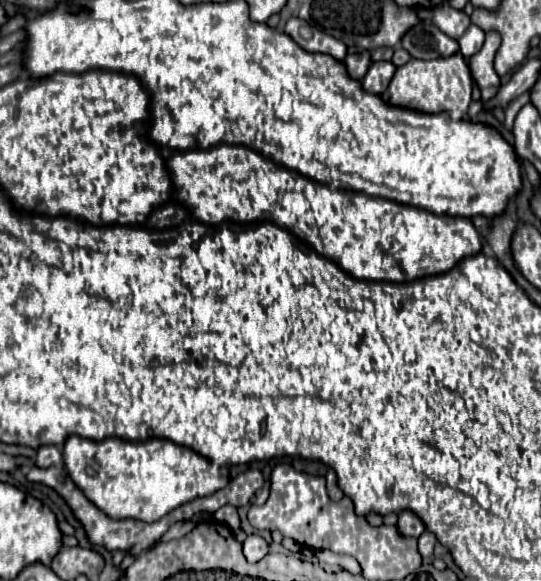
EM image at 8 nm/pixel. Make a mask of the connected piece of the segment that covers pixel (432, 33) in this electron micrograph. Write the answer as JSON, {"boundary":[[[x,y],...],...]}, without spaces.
{"boundary":[[[418,23],[412,29],[408,29],[404,33],[400,45],[416,59],[448,57],[460,49],[452,37],[442,33],[432,23]]]}

